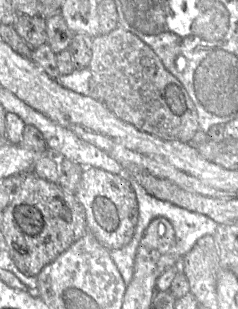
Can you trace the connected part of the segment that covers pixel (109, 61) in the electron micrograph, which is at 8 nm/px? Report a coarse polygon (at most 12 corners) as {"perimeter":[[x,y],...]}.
{"perimeter":[[118,26],[92,39],[90,96],[163,140],[190,143],[195,105]]}

